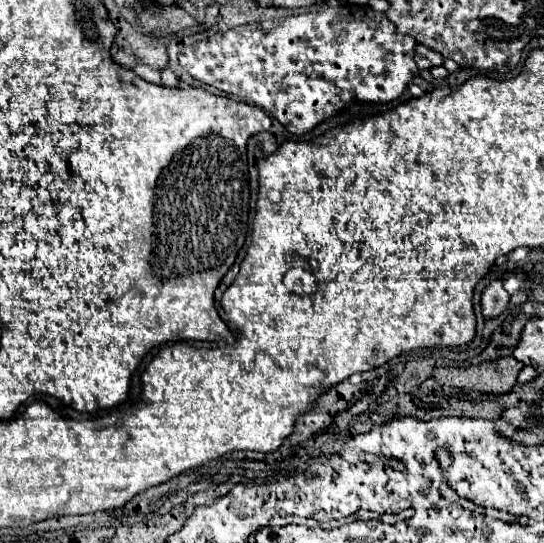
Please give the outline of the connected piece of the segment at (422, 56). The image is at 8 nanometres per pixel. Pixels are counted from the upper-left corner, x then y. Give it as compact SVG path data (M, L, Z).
M417 43L415 63L419 69L431 69L433 65L443 65L443 57L437 51L431 51L429 47L423 47L421 43Z

